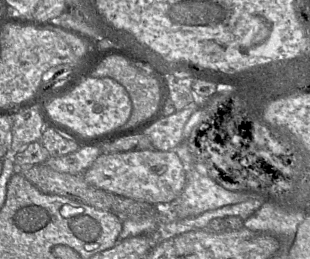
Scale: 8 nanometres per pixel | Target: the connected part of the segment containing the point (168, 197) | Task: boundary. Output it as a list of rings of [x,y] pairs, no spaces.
[[[174,150],[102,153],[83,173],[83,177],[89,184],[102,190],[162,208],[182,193],[186,184],[186,166]]]

